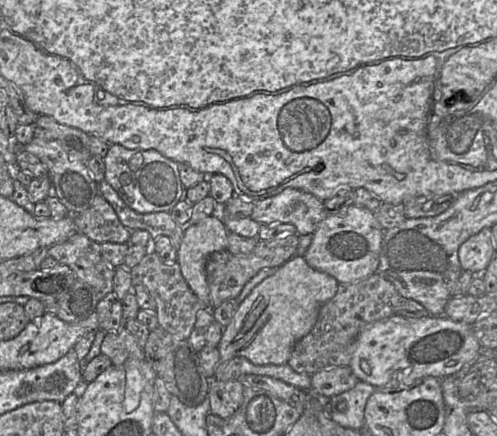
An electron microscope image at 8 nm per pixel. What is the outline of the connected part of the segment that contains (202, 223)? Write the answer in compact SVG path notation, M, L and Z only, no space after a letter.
M218 213L184 226L177 263L193 293L211 309L206 263L211 253L227 250L228 230Z

